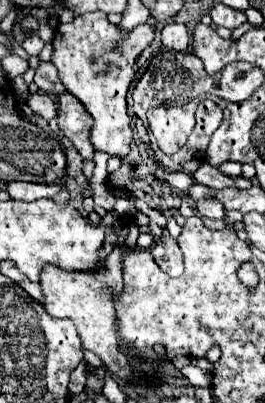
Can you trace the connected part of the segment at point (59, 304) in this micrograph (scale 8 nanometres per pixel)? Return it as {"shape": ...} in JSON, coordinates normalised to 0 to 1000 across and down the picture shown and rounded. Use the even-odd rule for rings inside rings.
{"shape":[[[426,620],[358,670],[283,675],[283,670],[230,670],[208,655],[170,655],[155,670],[155,725],[162,725],[162,764],[200,789],[260,789],[283,799],[298,839],[313,864],[366,878],[396,913],[449,933],[487,938],[494,908],[479,878],[449,868],[442,849],[442,794],[434,794],[434,759],[426,759],[426,725],[449,725],[464,715],[457,690],[457,620]]]}

